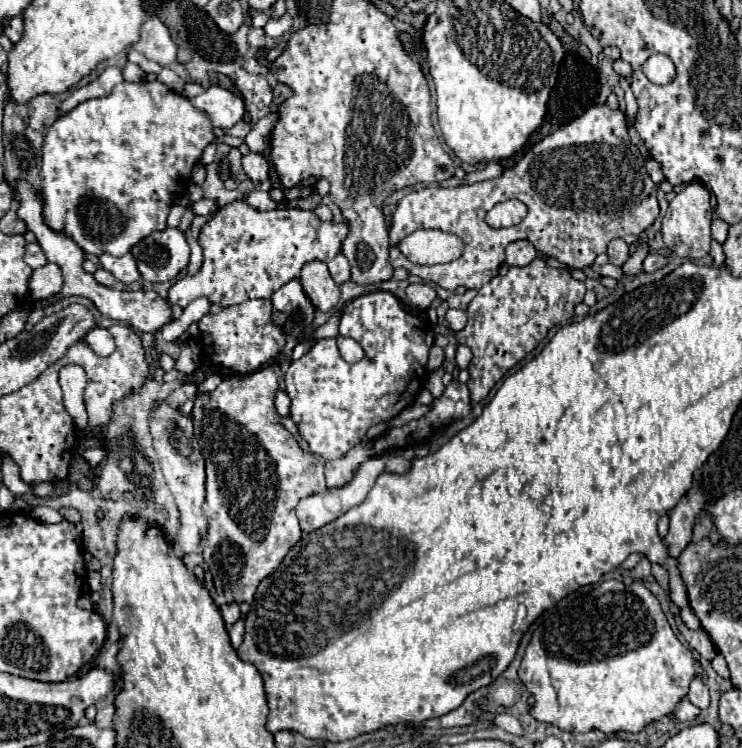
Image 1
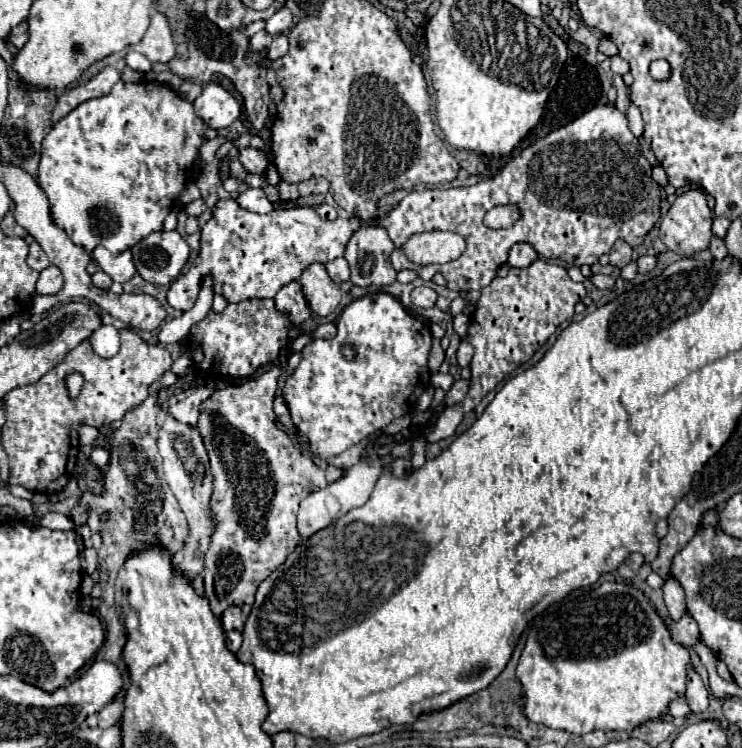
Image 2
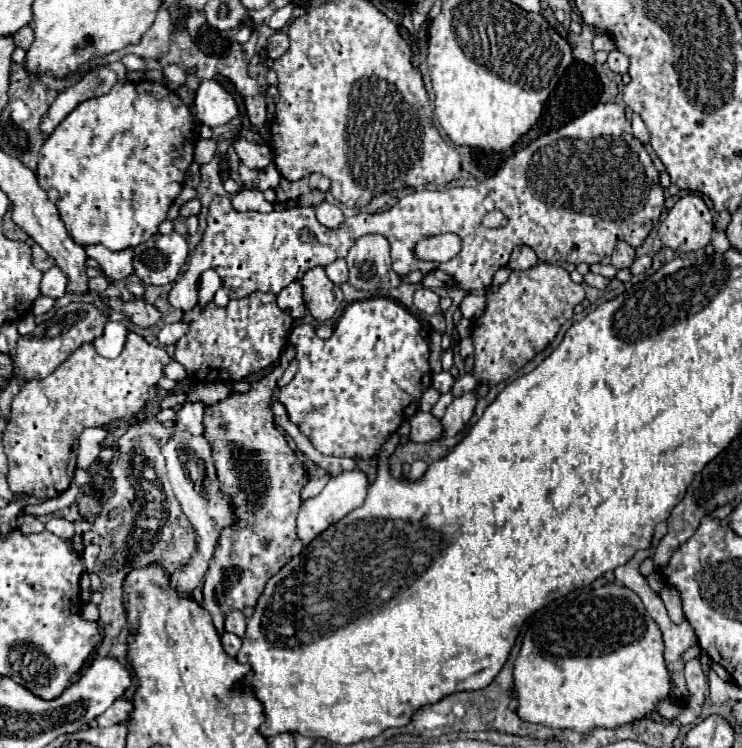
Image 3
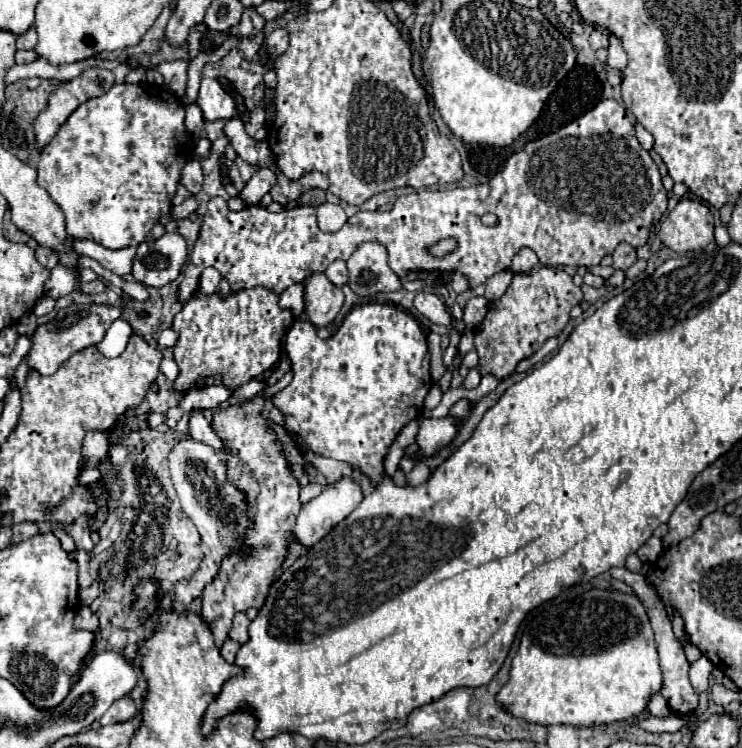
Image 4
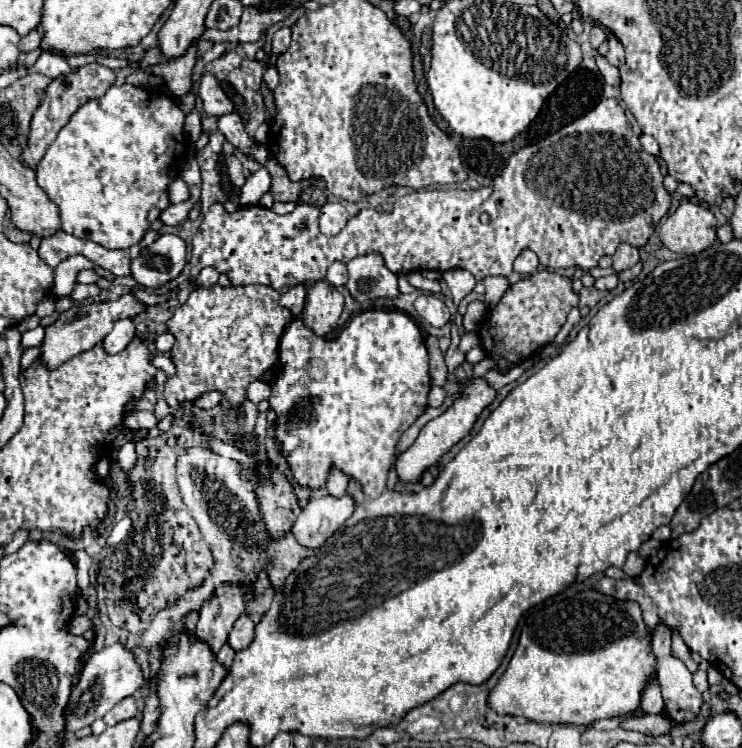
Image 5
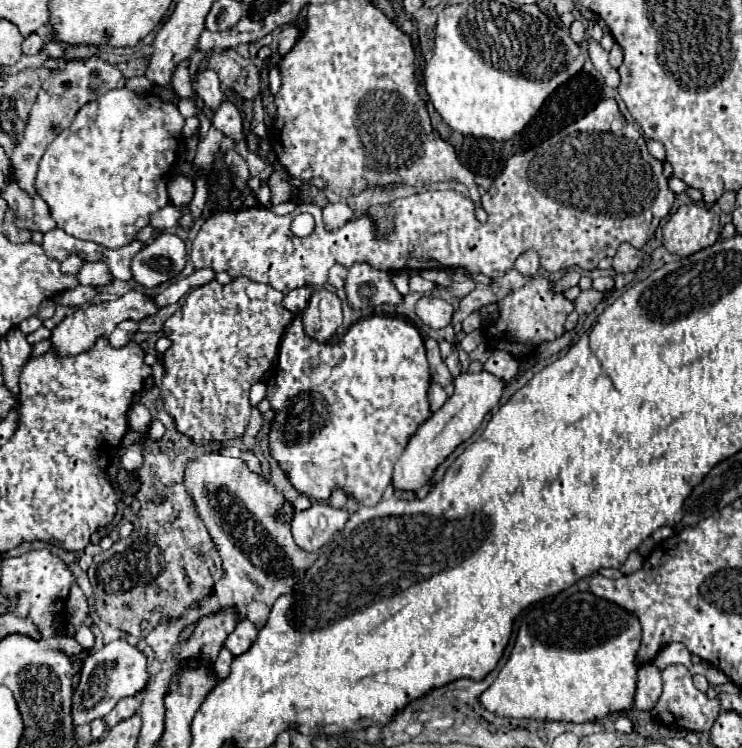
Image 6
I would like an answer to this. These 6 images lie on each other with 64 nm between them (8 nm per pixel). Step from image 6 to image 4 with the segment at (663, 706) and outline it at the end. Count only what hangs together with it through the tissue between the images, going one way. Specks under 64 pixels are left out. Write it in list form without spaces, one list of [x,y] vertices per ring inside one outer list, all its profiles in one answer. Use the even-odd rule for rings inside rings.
[[[612,568],[610,576],[616,578],[616,580],[624,580],[628,586],[632,586],[634,592],[638,594],[638,598],[650,610],[650,622],[652,622],[652,630],[654,630],[654,638],[656,638],[656,650],[658,650],[658,656],[660,656],[660,670],[662,670],[662,678],[664,678],[660,692],[668,700],[668,706],[670,706],[670,710],[674,714],[678,714],[678,716],[692,714],[698,708],[698,692],[692,688],[692,684],[688,680],[688,668],[690,668],[690,664],[686,662],[682,644],[676,642],[676,638],[674,638],[672,624],[670,624],[670,618],[664,612],[662,602],[656,598],[656,592],[652,590],[652,586],[646,582],[646,578],[642,574],[634,574],[634,572],[626,570],[626,568]]]

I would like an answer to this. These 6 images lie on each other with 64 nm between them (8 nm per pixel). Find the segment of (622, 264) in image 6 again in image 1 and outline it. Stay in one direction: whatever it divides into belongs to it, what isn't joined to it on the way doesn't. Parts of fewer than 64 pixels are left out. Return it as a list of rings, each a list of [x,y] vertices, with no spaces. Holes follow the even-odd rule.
[[[612,240],[608,244],[608,252],[606,254],[610,258],[610,264],[622,266],[628,260],[628,256],[630,256],[630,248],[628,248],[628,244],[624,240]]]

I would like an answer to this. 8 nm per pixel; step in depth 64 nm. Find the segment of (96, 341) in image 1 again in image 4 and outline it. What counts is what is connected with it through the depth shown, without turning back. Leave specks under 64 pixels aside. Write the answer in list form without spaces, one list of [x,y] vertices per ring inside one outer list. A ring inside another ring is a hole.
[[[116,320],[116,322],[108,328],[104,340],[98,344],[98,350],[100,350],[106,358],[116,358],[116,356],[120,356],[120,354],[124,352],[124,348],[126,348],[130,336],[132,336],[132,326],[130,326],[128,322],[124,322],[124,320]]]

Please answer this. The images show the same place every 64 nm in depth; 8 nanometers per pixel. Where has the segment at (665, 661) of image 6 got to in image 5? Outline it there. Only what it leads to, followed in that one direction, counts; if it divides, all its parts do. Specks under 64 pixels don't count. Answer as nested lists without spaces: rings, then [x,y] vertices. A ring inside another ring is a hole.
[[[674,632],[674,636],[672,636],[672,656],[680,658],[680,660],[686,664],[686,668],[688,668],[690,672],[696,672],[698,664],[690,658],[690,650],[688,650],[688,646],[684,644],[684,640],[682,640],[676,632]]]

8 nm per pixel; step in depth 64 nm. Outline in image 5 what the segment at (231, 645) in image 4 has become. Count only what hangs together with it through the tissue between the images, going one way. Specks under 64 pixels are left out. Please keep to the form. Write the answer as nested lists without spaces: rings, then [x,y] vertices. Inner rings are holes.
[[[224,644],[224,646],[220,648],[220,652],[218,652],[218,656],[216,656],[216,658],[218,658],[218,662],[220,662],[226,670],[230,670],[232,660],[234,660],[234,654],[236,654],[236,652],[234,652],[228,644]]]

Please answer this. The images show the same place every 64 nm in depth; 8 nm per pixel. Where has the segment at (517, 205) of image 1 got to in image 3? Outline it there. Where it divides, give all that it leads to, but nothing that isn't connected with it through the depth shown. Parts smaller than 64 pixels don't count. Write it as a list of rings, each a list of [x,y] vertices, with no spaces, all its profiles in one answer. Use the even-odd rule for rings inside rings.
[[[499,210],[492,211],[482,222],[488,228],[499,228],[507,224],[506,217]]]

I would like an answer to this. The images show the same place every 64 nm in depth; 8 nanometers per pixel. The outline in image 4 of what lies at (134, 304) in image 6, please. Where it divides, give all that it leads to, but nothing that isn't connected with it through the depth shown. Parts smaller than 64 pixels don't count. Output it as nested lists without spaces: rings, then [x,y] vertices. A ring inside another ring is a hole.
[[[126,298],[120,300],[120,304],[70,304],[68,308],[58,310],[56,318],[44,326],[38,326],[34,338],[32,338],[32,348],[26,354],[26,360],[32,370],[38,370],[44,376],[50,376],[58,370],[58,366],[68,360],[72,354],[94,346],[102,342],[106,330],[114,320],[122,316],[126,308]]]

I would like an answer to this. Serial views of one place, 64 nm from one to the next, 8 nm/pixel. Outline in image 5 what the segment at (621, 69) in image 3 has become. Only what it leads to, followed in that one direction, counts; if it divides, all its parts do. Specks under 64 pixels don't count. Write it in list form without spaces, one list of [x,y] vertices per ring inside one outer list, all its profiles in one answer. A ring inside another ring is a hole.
[[[610,36],[608,42],[610,42],[610,50],[608,50],[608,54],[606,54],[606,60],[608,60],[612,66],[622,66],[622,64],[624,64],[624,46],[622,46],[614,36]]]

